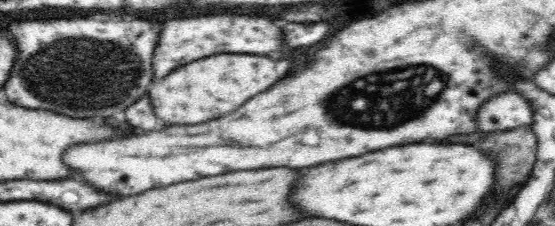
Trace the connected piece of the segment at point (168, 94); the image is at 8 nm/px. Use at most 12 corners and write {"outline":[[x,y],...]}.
{"outline":[[224,53],[156,81],[164,125],[234,111],[278,79],[270,57]]}

